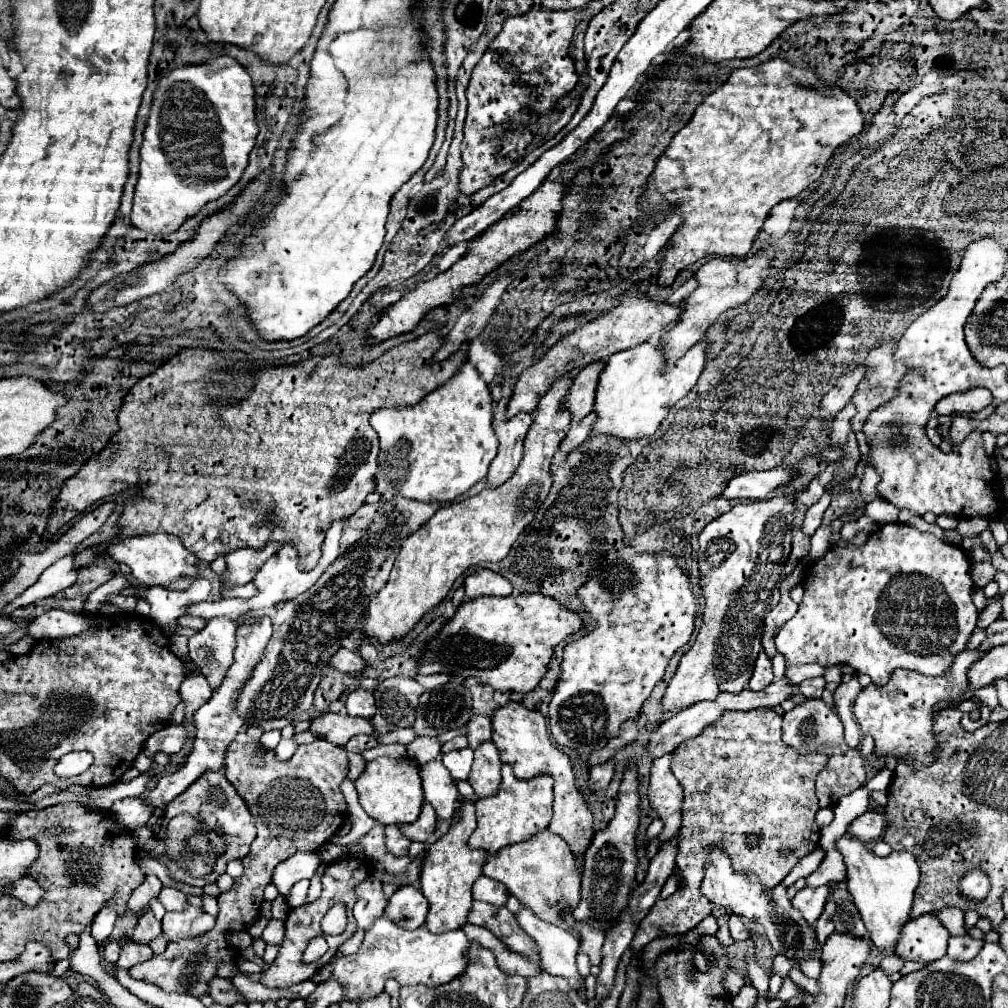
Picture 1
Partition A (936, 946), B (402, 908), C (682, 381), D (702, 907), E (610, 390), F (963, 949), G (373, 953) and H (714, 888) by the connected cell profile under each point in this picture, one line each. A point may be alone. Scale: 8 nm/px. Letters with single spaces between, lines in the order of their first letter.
A
B
C E
D
F
G
H

